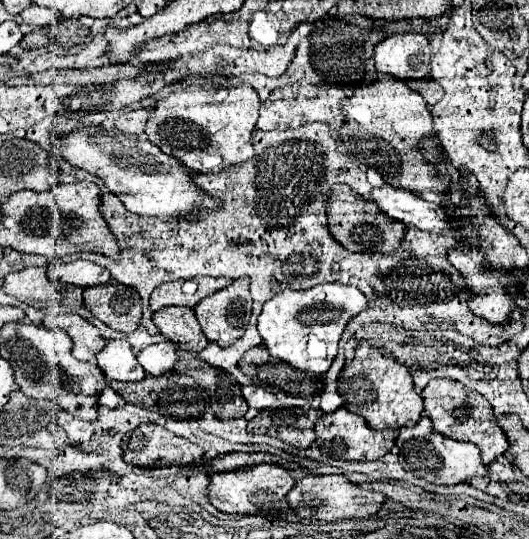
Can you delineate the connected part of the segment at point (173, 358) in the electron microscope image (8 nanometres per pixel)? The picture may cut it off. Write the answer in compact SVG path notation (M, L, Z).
M165 340L161 344L151 344L145 350L141 350L137 354L137 360L147 374L163 376L173 370L177 362L177 352L175 352L175 346L169 340Z

